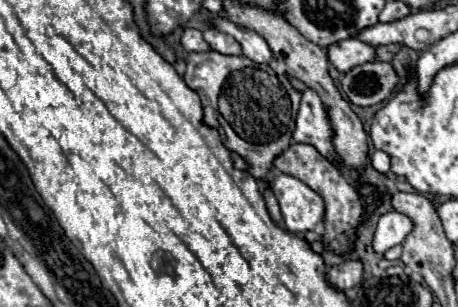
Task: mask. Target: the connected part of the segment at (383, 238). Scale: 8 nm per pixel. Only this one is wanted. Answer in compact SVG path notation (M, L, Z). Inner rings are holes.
M394 210L382 214L374 232L374 240L372 240L374 252L384 254L388 248L402 244L410 230L412 230L412 220L408 216Z

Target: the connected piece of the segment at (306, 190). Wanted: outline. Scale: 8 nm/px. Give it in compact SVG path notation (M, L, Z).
M278 174L272 180L272 192L280 204L280 212L288 232L308 232L314 230L324 218L324 200L302 180Z

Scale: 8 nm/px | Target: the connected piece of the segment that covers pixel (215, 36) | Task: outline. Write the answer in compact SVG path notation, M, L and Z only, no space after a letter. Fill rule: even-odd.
M214 28L204 30L204 40L208 42L208 46L210 46L212 50L216 50L216 52L220 52L220 54L230 54L230 56L240 56L240 54L242 54L240 44L238 44L232 36L222 34L222 32L214 30Z

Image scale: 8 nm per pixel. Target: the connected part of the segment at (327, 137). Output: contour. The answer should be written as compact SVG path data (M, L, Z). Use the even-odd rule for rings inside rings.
M306 88L302 92L300 110L296 116L294 140L312 144L322 156L326 156L332 162L338 160L332 146L332 128L330 128L326 106L322 104L320 96L312 88Z

